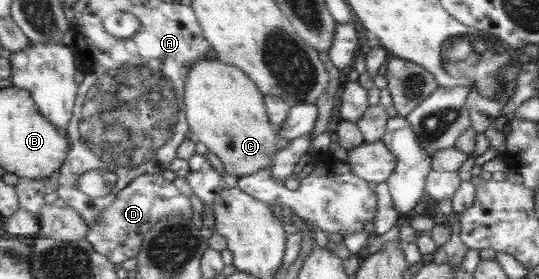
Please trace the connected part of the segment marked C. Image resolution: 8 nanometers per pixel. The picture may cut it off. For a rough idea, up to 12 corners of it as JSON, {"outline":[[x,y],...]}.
{"outline":[[198,61],[194,141],[237,177],[281,151],[265,92],[241,67]]}

